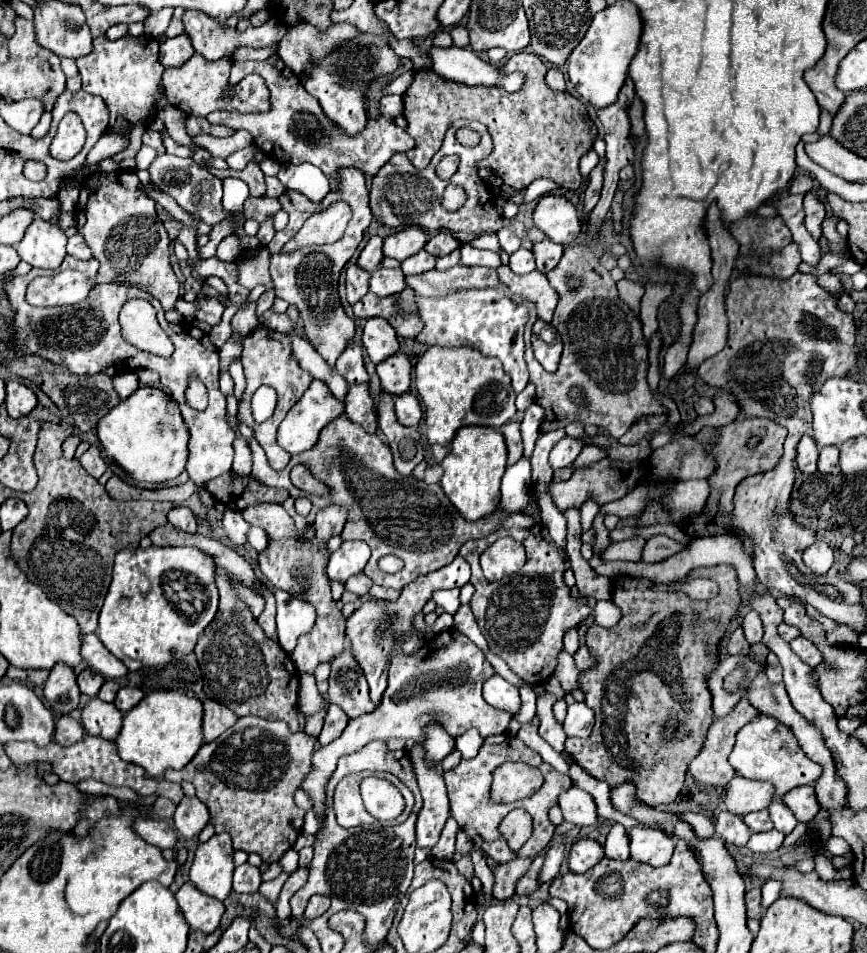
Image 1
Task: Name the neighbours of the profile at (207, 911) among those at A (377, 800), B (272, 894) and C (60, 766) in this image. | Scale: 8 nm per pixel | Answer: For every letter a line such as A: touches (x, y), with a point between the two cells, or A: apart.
A: apart
B: apart
C: apart

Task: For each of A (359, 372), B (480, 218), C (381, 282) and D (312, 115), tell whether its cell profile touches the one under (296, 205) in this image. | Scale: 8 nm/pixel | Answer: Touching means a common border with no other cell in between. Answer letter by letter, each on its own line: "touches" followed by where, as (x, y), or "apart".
A: touches (340, 355)
B: touches (369, 205)
C: apart
D: touches (350, 166)

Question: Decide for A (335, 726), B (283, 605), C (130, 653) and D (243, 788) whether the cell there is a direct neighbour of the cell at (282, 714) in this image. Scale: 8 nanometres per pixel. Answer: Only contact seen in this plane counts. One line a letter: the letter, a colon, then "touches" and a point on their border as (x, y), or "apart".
A: apart
B: touches (282, 648)
C: touches (216, 611)
D: touches (272, 719)

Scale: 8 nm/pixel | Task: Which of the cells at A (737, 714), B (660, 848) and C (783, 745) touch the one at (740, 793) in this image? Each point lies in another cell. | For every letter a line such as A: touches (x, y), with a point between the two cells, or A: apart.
A: touches (729, 780)
B: apart
C: touches (760, 780)

